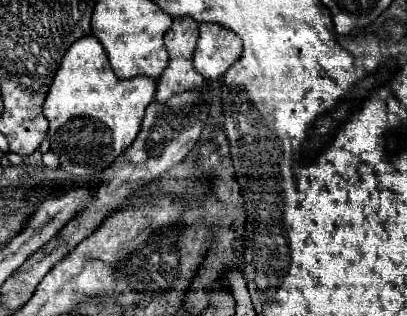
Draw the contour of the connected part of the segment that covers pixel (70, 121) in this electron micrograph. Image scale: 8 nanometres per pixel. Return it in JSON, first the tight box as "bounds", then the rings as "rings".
{"bounds":[44,35,154,177],"rings":[[[94,35],[78,39],[66,51],[44,101],[44,117],[50,123],[50,151],[58,155],[60,169],[74,177],[90,177],[110,167],[136,139],[154,91],[152,77],[118,79]]]}

